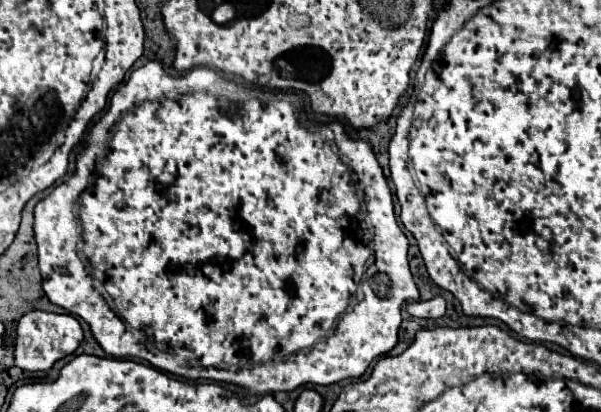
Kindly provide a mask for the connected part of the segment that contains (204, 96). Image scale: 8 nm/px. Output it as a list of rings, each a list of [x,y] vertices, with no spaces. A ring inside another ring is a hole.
[[[147,62],[143,68],[133,70],[129,80],[125,84],[121,84],[115,90],[115,94],[111,96],[111,106],[109,106],[107,114],[89,132],[89,136],[87,136],[89,146],[87,146],[85,154],[79,156],[77,172],[69,180],[65,180],[63,184],[59,184],[47,198],[43,198],[35,206],[35,238],[37,238],[37,246],[39,246],[39,270],[43,276],[43,290],[45,290],[47,298],[53,304],[65,308],[69,314],[81,316],[85,322],[89,322],[95,340],[101,344],[101,348],[109,356],[127,358],[127,346],[135,346],[135,350],[143,350],[143,346],[145,346],[149,350],[147,350],[147,354],[139,354],[139,358],[159,370],[165,370],[165,372],[173,372],[173,374],[183,376],[183,360],[189,367],[219,368],[223,374],[217,374],[217,378],[209,378],[209,380],[233,382],[253,394],[267,394],[267,392],[279,392],[279,390],[289,392],[289,390],[295,390],[297,386],[303,386],[303,384],[329,386],[329,384],[339,382],[343,378],[359,378],[367,370],[367,366],[371,364],[373,358],[389,352],[397,344],[397,332],[401,326],[401,302],[419,300],[419,290],[417,290],[413,276],[411,276],[411,270],[409,270],[407,236],[403,234],[403,230],[399,228],[399,224],[395,220],[391,192],[389,192],[387,180],[383,176],[383,170],[377,164],[377,158],[371,150],[371,144],[365,140],[347,138],[341,124],[333,124],[333,134],[335,134],[333,142],[335,144],[329,140],[327,132],[329,132],[327,128],[321,128],[321,132],[307,130],[297,122],[295,106],[291,102],[289,92],[263,92],[263,90],[243,88],[243,86],[237,86],[237,84],[225,80],[222,75],[209,70],[209,68],[195,68],[187,76],[175,78],[175,80],[163,72],[159,62]],[[79,252],[83,252],[85,258],[91,262],[89,270],[85,270],[85,264],[79,262]],[[369,256],[375,256],[375,264],[365,272],[365,260]],[[91,276],[105,282],[105,290],[109,292],[109,296],[115,302],[115,312],[107,306],[107,302],[103,302],[103,296],[95,290]],[[359,282],[363,288],[363,298],[355,304],[355,294],[357,294]],[[333,326],[337,326],[337,328],[329,336],[329,330]],[[151,350],[171,352],[171,354],[151,354]]]

